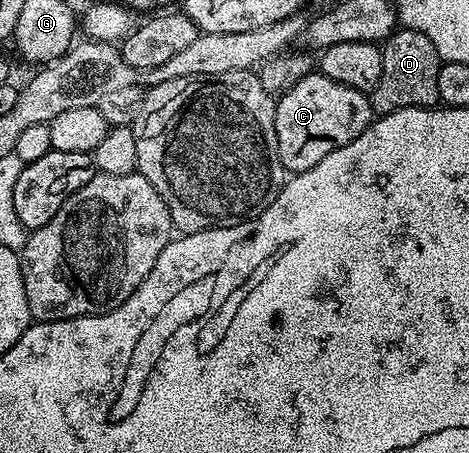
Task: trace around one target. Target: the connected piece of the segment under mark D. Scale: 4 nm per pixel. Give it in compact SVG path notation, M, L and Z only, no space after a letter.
M397 27L382 44L382 78L370 93L372 110L377 117L403 108L435 108L440 104L438 70L442 61L434 42L413 28Z

